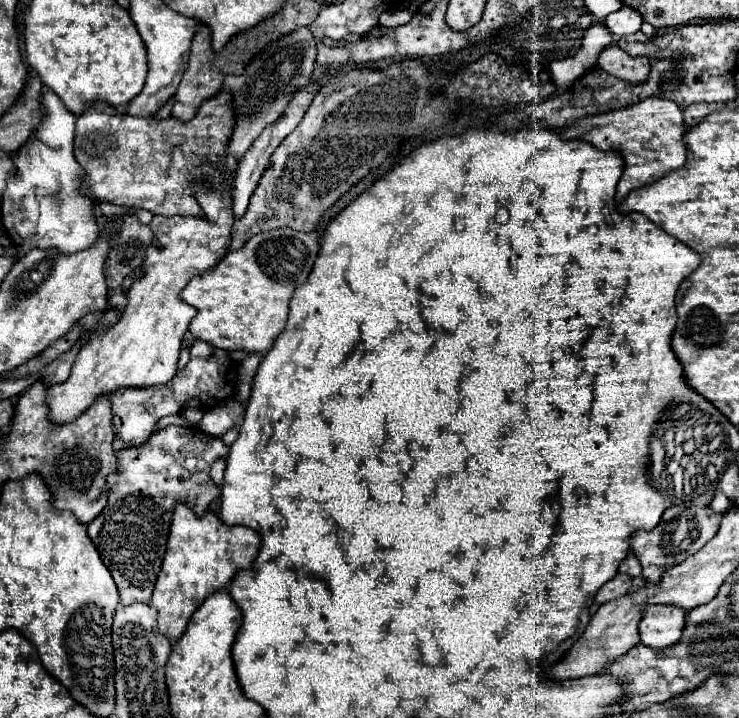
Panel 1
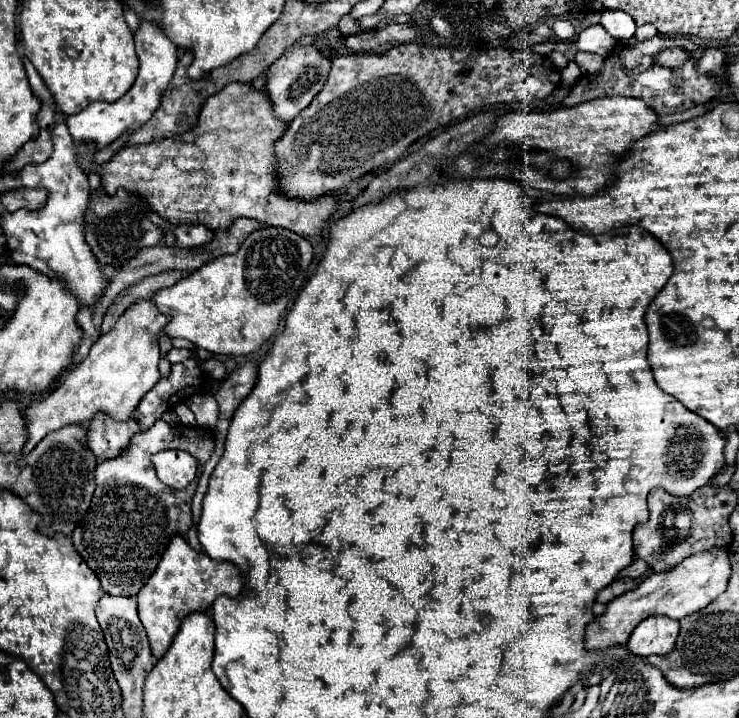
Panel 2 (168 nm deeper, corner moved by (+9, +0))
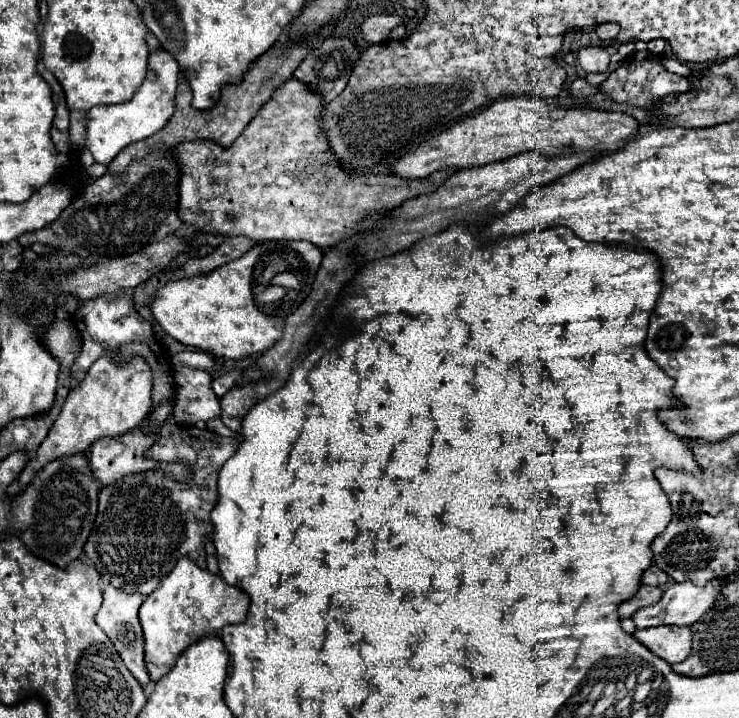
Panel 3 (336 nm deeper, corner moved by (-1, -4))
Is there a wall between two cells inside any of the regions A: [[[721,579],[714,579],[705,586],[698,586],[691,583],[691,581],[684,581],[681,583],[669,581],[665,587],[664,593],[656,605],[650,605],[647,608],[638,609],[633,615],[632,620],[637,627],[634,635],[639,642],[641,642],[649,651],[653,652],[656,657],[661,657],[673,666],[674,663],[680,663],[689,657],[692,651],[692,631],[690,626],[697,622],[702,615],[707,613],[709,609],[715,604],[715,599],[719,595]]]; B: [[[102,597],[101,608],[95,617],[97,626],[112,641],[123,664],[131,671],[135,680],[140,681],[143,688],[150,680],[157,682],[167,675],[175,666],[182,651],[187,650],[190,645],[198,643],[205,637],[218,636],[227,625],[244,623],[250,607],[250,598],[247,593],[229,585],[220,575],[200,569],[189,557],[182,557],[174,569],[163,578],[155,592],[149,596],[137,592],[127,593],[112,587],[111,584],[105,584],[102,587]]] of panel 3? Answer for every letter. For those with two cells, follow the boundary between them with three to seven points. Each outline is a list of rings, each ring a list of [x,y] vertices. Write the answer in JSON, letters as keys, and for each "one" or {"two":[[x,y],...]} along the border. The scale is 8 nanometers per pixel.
{"A":{"two":[[689,627],[659,625],[637,630]]},"B":{"two":[[146,596],[142,600],[137,613],[142,630],[143,664],[150,679]]}}

